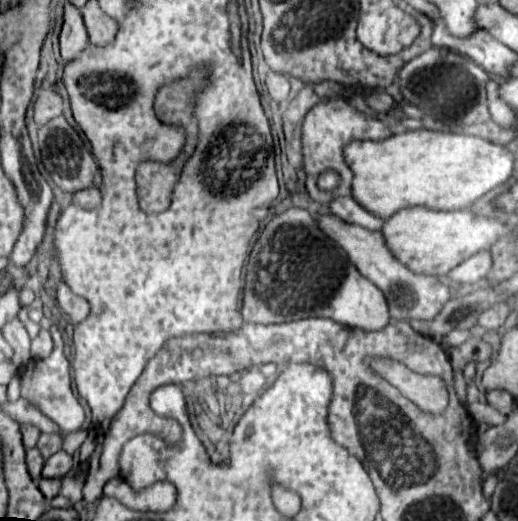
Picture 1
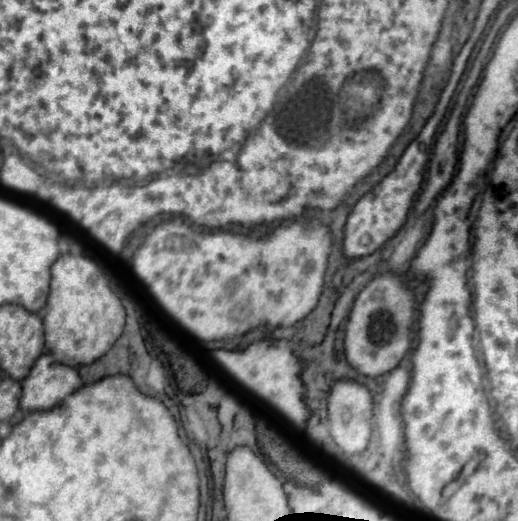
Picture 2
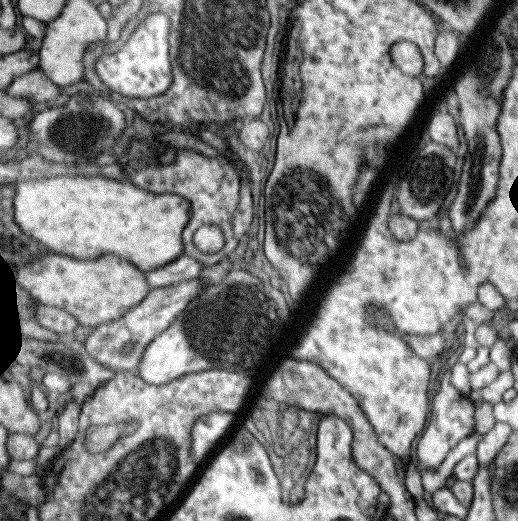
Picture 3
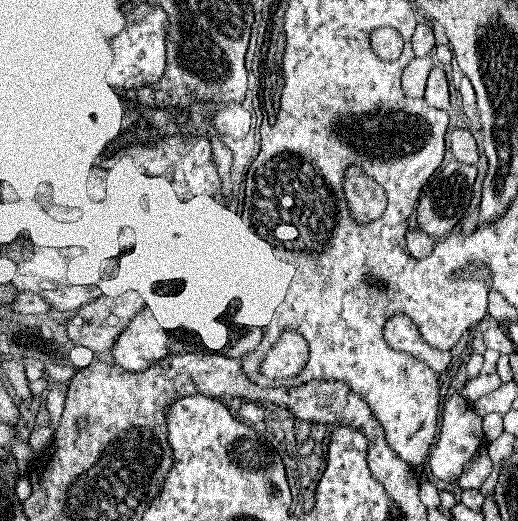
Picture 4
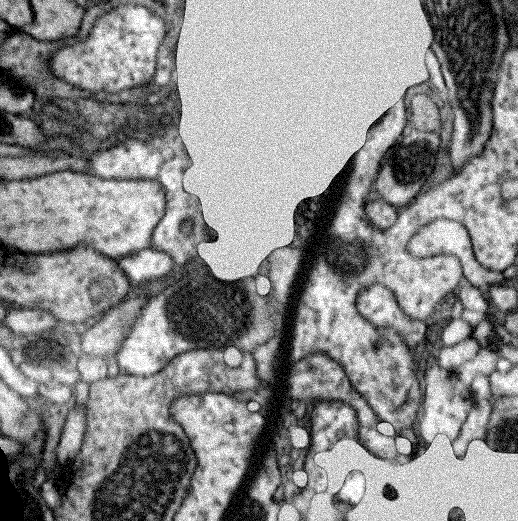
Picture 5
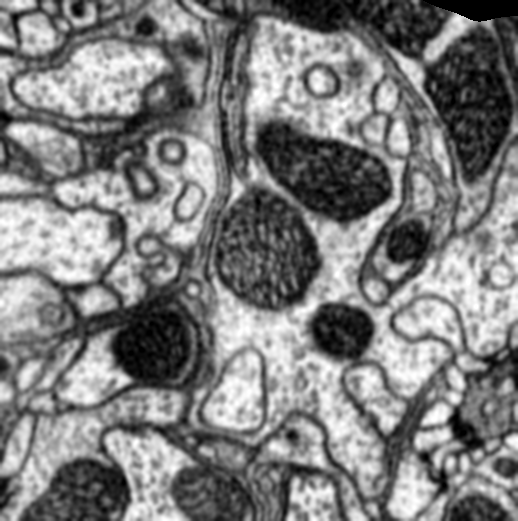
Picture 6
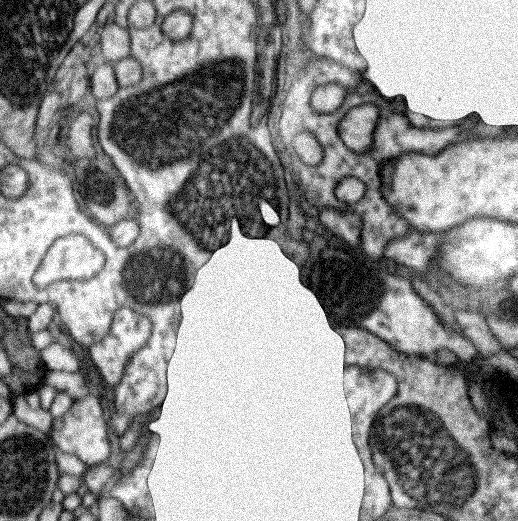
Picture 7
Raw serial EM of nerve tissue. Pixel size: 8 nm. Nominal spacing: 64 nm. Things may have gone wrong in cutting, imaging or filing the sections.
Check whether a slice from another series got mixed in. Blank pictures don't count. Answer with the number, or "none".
2

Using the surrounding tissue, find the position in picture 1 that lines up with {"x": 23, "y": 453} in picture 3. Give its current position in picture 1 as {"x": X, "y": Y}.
{"x": 501, "y": 407}

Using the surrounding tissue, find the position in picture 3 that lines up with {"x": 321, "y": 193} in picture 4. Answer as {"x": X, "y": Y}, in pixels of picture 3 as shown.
{"x": 342, "y": 209}

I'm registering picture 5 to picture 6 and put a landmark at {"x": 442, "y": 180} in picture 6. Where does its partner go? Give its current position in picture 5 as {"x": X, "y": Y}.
{"x": 439, "y": 101}

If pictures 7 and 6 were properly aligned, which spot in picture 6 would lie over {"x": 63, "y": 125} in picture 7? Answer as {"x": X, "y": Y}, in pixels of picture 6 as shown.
{"x": 433, "y": 183}

